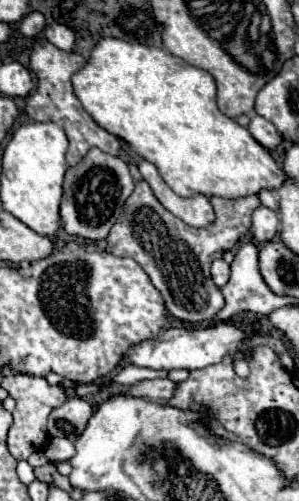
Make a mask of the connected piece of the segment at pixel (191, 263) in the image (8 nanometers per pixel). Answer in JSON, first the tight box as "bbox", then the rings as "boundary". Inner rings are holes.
{"bbox":[106,180,258,324],"boundary":[[[142,180],[136,184],[132,196],[126,200],[124,204],[124,214],[118,218],[118,222],[112,226],[106,242],[108,242],[108,248],[114,256],[130,256],[134,258],[142,268],[144,272],[150,276],[152,284],[160,290],[166,306],[168,306],[168,312],[184,322],[192,322],[192,324],[198,324],[198,322],[206,322],[206,320],[212,320],[222,308],[224,308],[224,296],[220,292],[220,288],[212,282],[210,278],[210,264],[216,260],[216,258],[222,258],[222,254],[230,248],[234,248],[234,244],[238,242],[240,236],[244,236],[248,230],[250,230],[250,216],[254,212],[254,208],[258,206],[256,204],[258,198],[242,198],[240,200],[240,210],[234,210],[234,200],[224,200],[220,196],[210,196],[210,204],[216,212],[216,220],[212,224],[208,224],[206,228],[192,228],[188,224],[184,224],[180,218],[172,216],[154,196],[154,192],[150,190],[150,186]]]}

